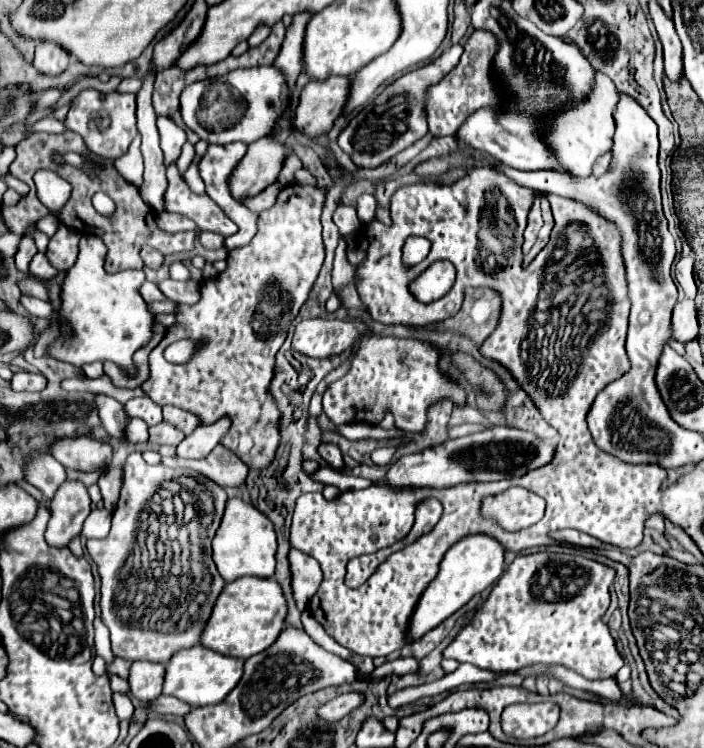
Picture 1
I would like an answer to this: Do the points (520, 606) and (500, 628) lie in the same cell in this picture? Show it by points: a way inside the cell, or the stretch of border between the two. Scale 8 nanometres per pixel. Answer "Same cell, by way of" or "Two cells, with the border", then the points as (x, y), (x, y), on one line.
Same cell, by way of (515, 616), (516, 637), (505, 634)

